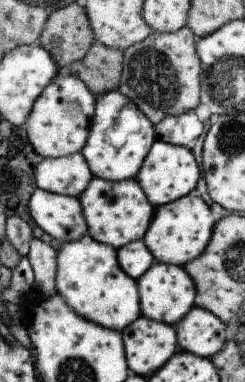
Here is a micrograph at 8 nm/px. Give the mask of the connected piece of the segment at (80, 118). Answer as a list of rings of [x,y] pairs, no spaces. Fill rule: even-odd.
[[[59,74],[45,86],[24,123],[27,141],[33,151],[45,158],[65,157],[83,148],[94,112],[94,96],[85,84],[70,74]]]

